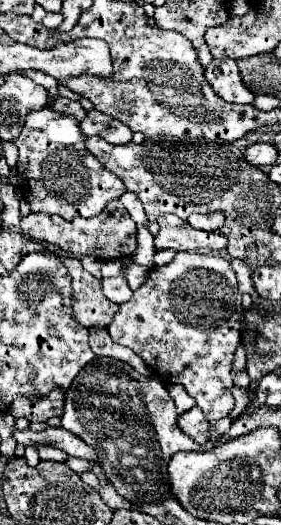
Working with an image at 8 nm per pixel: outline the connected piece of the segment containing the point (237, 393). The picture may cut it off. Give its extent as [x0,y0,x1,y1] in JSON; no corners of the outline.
[229,382,254,422]

